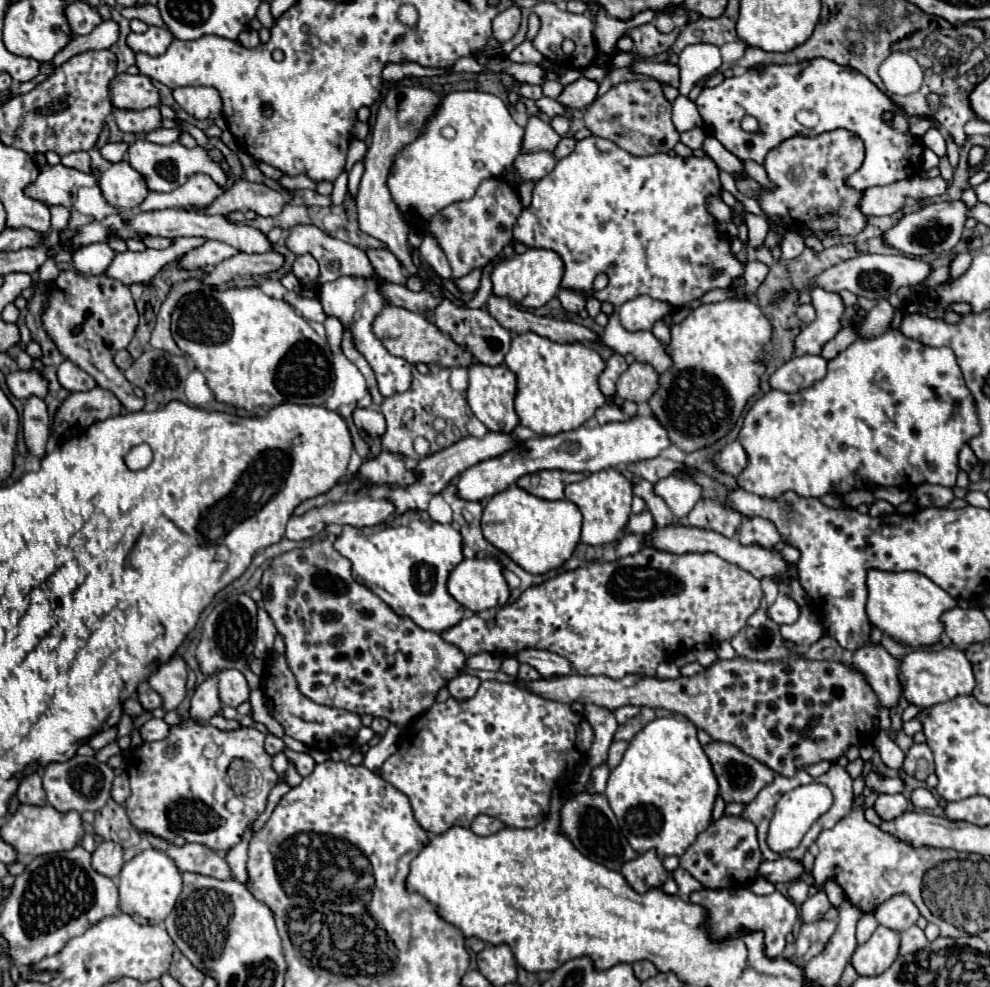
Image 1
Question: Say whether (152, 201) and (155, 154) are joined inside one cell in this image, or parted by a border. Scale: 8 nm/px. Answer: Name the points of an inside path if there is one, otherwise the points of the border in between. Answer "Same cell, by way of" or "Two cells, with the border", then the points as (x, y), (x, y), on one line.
Two cells, with the border (149, 192), (169, 193), (187, 183), (192, 175), (203, 173), (209, 176)

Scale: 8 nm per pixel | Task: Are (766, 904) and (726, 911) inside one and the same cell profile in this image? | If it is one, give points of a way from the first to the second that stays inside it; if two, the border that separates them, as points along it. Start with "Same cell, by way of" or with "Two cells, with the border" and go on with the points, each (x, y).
Same cell, by way of (728, 906)

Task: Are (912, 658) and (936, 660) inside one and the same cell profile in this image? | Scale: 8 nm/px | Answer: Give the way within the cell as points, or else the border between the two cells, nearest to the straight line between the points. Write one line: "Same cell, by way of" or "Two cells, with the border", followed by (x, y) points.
Same cell, by way of (924, 659)

